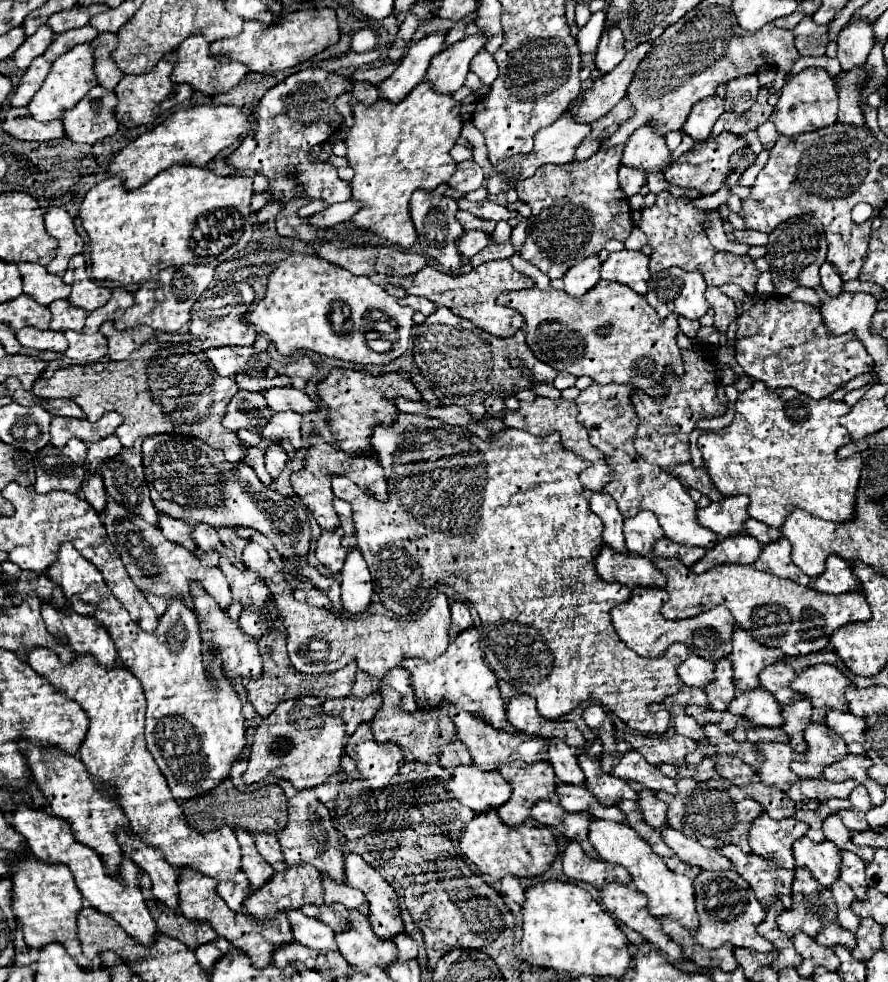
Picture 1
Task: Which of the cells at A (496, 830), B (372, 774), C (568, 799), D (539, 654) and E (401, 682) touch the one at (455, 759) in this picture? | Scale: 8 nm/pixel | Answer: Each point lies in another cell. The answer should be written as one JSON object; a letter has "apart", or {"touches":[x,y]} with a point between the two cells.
{"A":"apart","B":"apart","C":"apart","D":"apart","E":"apart"}

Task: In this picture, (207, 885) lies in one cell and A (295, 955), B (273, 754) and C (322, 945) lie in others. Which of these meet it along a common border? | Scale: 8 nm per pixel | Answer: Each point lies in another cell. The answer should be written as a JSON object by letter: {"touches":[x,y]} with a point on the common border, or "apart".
{"A":{"touches":[280,946]},"B":"apart","C":{"touches":[290,926]}}

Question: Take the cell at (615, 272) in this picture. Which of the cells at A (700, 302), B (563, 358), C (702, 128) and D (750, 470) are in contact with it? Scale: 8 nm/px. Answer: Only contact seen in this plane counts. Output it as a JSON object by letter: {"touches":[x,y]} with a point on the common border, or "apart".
{"A":{"touches":[648,284]},"B":{"touches":[624,284]},"C":"apart","D":"apart"}

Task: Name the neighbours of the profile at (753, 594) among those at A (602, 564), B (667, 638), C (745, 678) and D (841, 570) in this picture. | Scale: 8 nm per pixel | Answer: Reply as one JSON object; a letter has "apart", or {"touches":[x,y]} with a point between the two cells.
{"A":{"touches":[659,571]},"B":{"touches":[698,613]},"C":{"touches":[759,642]},"D":{"touches":[833,593]}}

